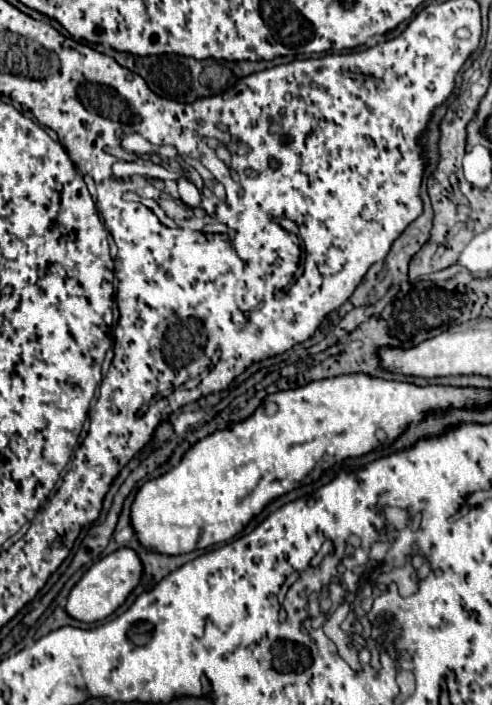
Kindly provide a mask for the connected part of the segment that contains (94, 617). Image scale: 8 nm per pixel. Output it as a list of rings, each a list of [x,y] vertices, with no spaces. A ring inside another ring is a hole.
[[[117,549],[115,553],[99,559],[85,575],[83,579],[73,587],[69,601],[67,601],[67,613],[83,623],[95,623],[105,617],[109,617],[119,605],[125,603],[129,593],[139,585],[143,573],[143,565],[139,555],[133,549]]]

